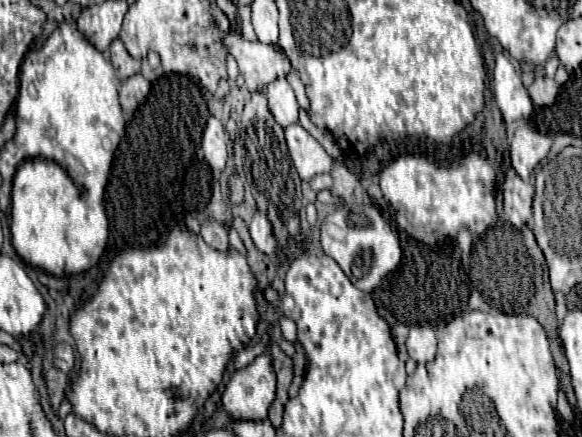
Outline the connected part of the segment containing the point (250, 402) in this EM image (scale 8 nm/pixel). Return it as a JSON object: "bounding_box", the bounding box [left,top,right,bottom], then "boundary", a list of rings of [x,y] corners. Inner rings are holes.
{"bounding_box":[221,354,275,420],"boundary":[[[261,354],[253,364],[237,370],[225,386],[221,404],[227,416],[237,416],[237,420],[265,420],[271,402],[275,400],[275,372],[271,366],[271,358]]]}

